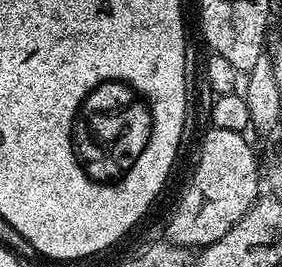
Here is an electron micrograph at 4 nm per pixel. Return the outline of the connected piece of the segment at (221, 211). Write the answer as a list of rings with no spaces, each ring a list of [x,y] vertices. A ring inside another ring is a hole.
[[[208,127],[204,133],[204,138],[200,141],[200,154],[196,157],[196,170],[192,173],[192,178],[188,181],[188,186],[184,189],[184,194],[180,197],[180,202],[176,205],[176,210],[172,213],[172,218],[168,221],[167,240],[173,245],[185,247],[203,247],[222,239],[246,211],[261,196],[260,181],[262,185],[262,173],[260,177],[260,165],[256,162],[256,153],[252,150],[252,145],[246,139],[247,136],[240,131],[222,130],[215,127]]]

